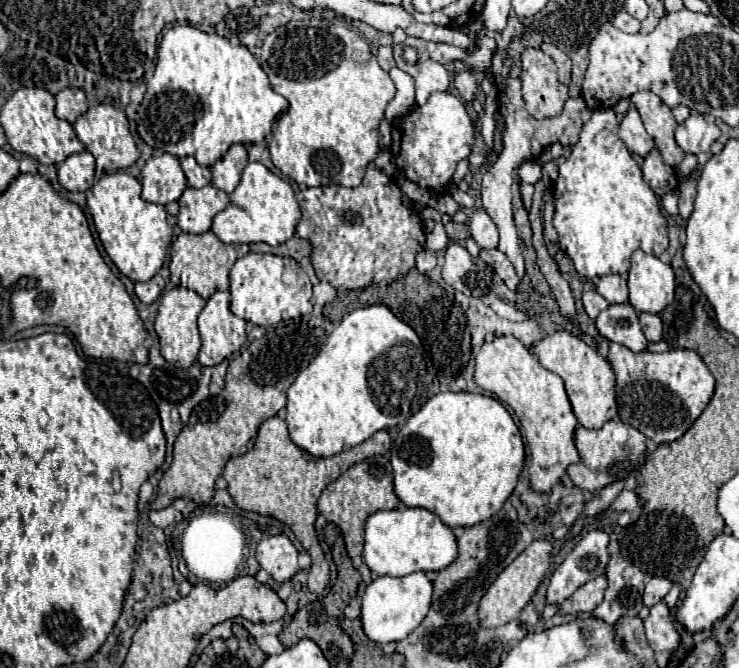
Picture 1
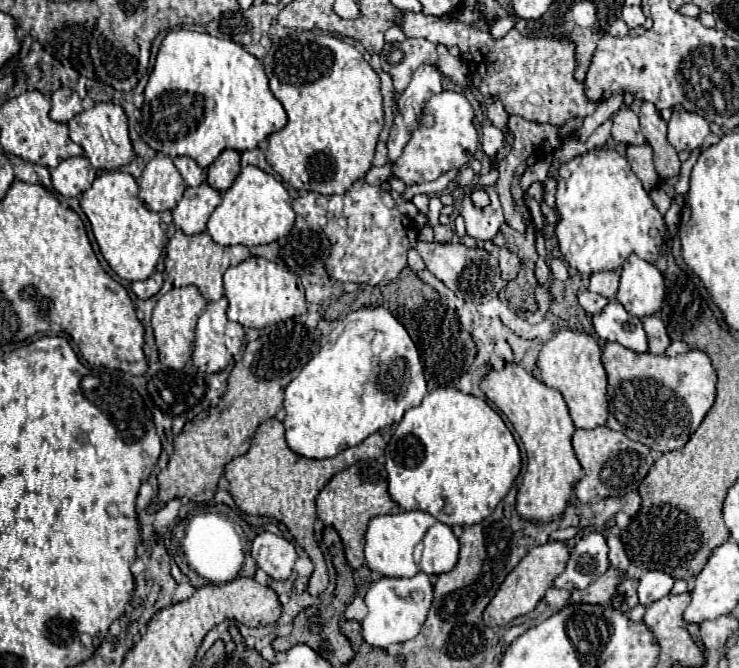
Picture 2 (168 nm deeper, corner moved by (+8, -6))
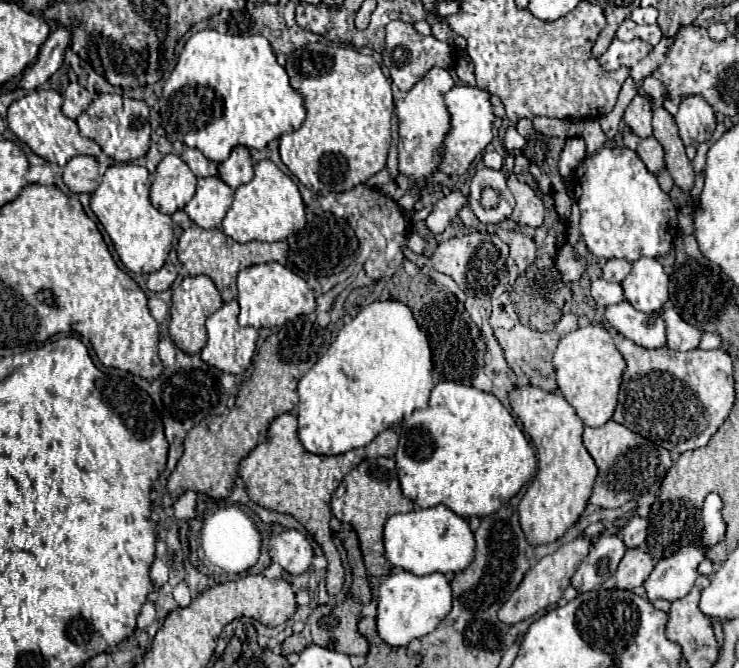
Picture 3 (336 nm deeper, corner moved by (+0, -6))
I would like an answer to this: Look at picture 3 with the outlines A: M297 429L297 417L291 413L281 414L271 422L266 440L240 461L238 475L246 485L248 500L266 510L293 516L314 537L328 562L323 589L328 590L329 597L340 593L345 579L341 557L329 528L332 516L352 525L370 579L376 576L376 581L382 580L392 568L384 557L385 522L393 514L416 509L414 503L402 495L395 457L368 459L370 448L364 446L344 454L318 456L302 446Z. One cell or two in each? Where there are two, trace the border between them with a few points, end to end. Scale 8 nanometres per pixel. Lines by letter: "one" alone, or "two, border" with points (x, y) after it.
A: two, border (367, 459), (364, 458), (360, 461), (339, 482), (331, 494), (329, 510), (333, 515)

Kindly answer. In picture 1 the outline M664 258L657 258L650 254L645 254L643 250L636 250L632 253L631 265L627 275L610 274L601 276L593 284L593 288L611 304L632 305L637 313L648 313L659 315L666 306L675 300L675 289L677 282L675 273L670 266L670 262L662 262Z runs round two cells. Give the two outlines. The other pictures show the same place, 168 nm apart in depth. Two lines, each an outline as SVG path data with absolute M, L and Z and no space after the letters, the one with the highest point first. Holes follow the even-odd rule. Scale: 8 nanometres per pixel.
M643 250L632 253L631 265L627 272L629 288L629 305L637 313L659 315L666 306L675 300L677 282L670 262L662 262L645 254Z
M610 274L601 276L593 284L593 288L611 304L629 303L629 288L627 275Z

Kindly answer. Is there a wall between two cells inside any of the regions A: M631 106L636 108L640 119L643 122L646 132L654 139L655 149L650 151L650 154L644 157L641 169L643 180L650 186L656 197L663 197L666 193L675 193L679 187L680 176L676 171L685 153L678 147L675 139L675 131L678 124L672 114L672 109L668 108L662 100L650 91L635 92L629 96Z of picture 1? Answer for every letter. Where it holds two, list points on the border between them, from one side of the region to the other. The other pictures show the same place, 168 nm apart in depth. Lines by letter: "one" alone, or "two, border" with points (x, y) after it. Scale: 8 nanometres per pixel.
A: two, border (655, 149), (658, 150), (661, 158), (666, 163), (675, 168)

